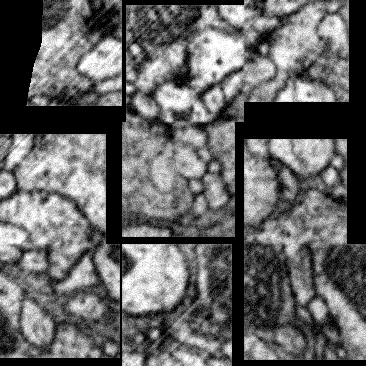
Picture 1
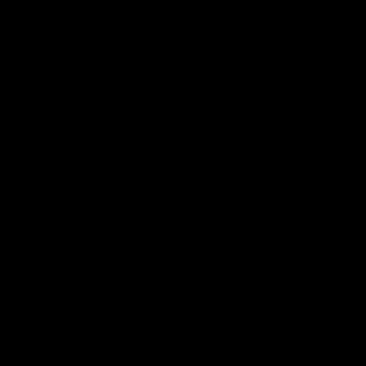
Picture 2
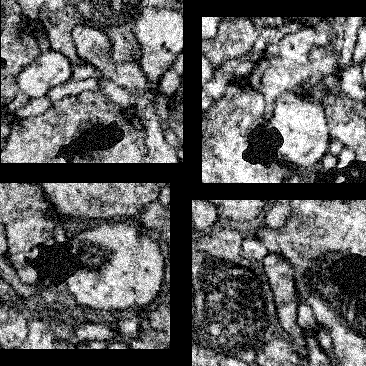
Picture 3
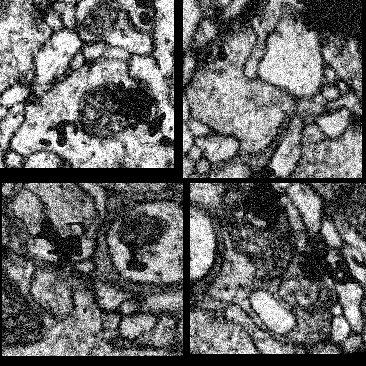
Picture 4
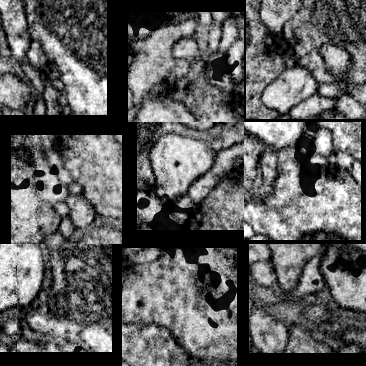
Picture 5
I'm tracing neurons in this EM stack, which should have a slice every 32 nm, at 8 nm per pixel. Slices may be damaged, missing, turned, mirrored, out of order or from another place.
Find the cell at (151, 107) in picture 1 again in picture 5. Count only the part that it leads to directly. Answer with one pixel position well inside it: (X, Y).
(354, 109)

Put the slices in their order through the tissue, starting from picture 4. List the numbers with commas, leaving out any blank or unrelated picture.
4, 3, 5, 1

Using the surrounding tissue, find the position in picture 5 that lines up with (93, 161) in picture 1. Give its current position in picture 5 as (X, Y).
(186, 288)

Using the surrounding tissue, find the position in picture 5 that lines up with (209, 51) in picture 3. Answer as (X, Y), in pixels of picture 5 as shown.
(206, 141)

